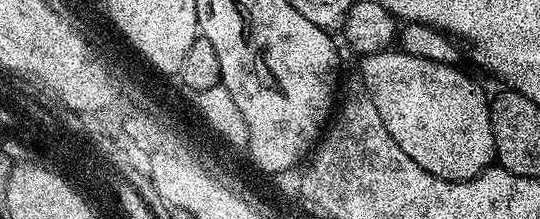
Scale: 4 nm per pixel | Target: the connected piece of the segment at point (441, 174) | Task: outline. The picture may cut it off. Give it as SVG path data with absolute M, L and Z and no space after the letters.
M385 51L370 53L359 58L360 77L364 80L363 88L372 98L386 131L422 171L438 175L438 179L447 181L469 181L496 161L494 131L490 127L490 97L476 81L471 81L464 73L459 73L456 65L434 63L430 59L418 59L403 51Z

